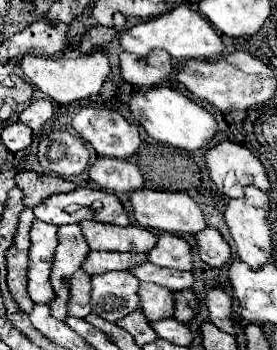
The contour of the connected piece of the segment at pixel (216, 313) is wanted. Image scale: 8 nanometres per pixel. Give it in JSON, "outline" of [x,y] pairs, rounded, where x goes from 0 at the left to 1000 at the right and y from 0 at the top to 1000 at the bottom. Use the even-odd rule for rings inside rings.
{"outline":[[[755,826],[740,837],[740,871],[755,889],[755,911],[776,934],[791,934],[812,951],[848,951],[841,917],[834,917],[834,883],[841,883],[841,854],[798,826]]]}

